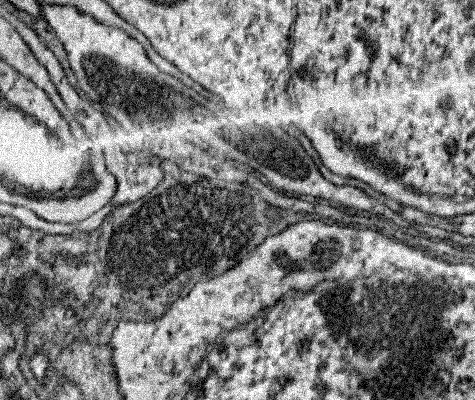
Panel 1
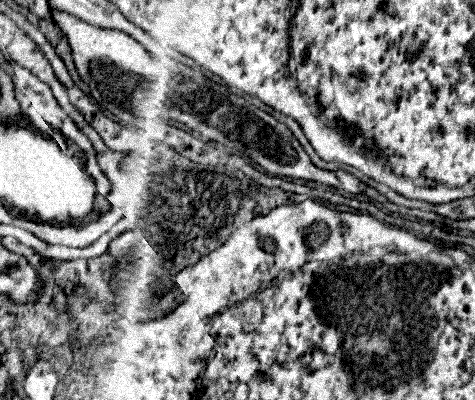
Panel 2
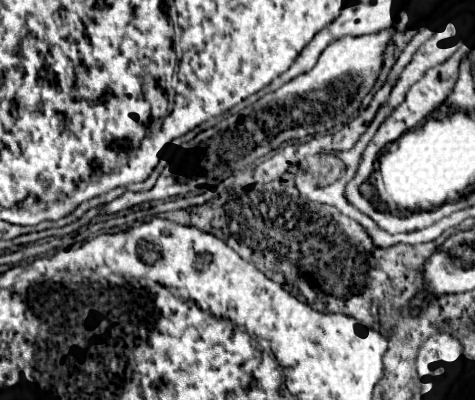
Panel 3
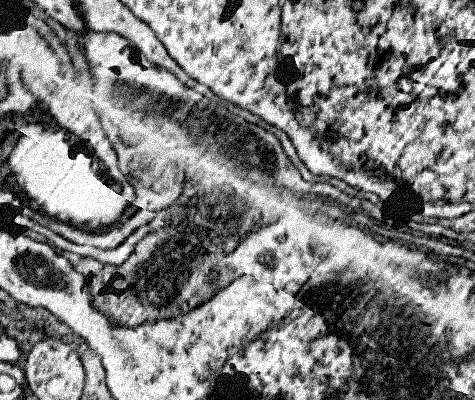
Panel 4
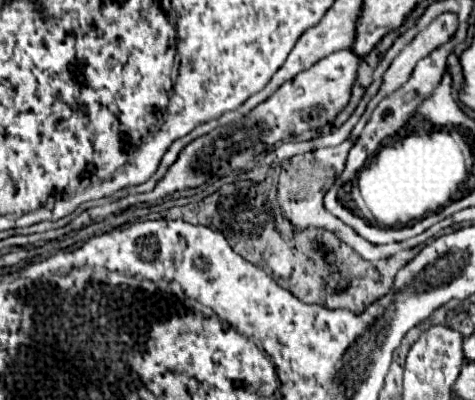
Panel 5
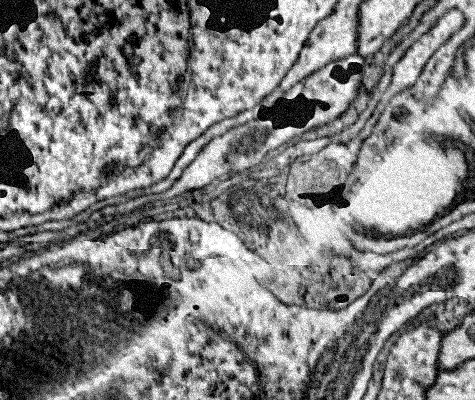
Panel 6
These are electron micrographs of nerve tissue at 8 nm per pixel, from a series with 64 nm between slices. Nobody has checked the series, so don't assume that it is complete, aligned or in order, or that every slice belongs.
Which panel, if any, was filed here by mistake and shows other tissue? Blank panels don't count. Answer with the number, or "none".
none

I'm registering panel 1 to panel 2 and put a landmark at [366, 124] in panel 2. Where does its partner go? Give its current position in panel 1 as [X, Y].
[379, 141]

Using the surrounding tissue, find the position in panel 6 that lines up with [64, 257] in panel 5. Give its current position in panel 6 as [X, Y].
[57, 252]

